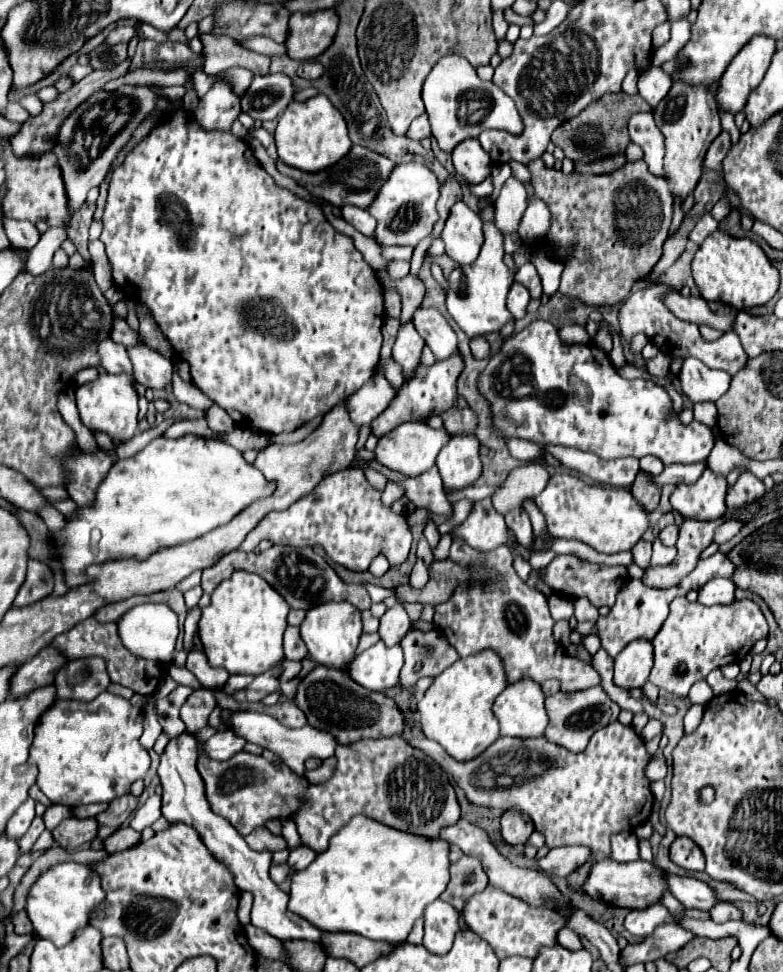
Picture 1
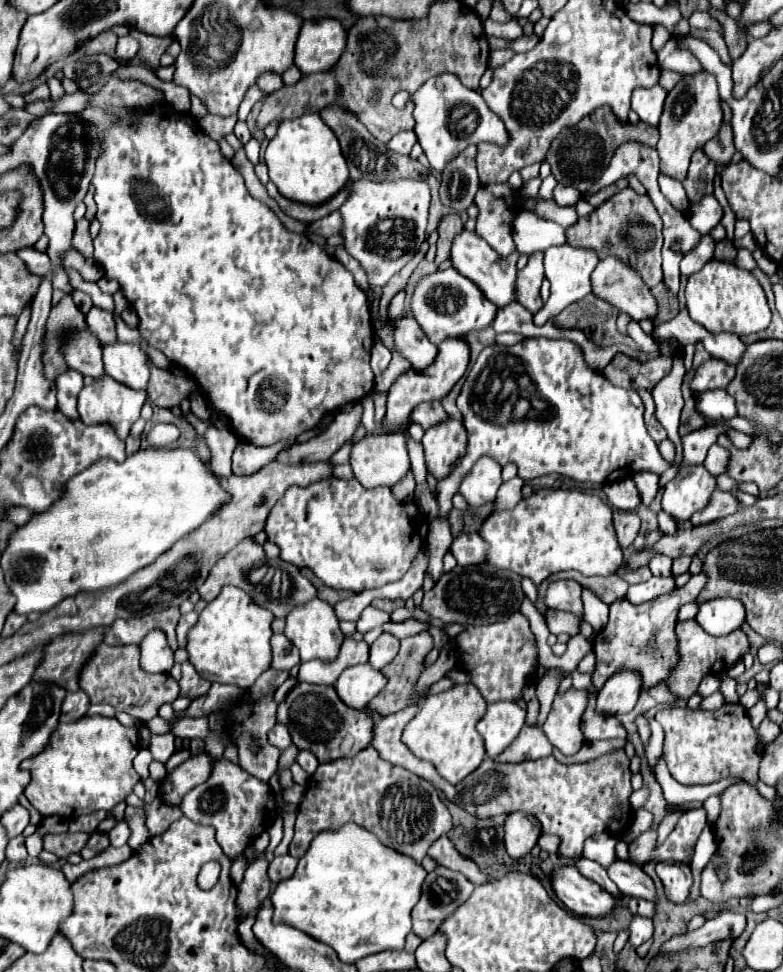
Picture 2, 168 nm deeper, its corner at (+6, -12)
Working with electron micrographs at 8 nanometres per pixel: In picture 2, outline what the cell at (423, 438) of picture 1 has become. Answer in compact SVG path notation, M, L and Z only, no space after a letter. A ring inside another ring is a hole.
M407 433L363 437L361 441L357 441L353 445L351 469L355 473L355 479L365 487L377 487L377 485L393 487L395 483L399 483L411 471L409 449L407 449Z

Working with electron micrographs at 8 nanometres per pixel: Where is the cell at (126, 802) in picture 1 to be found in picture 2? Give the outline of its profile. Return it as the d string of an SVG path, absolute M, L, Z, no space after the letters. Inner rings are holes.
M93 831L93 833L89 835L89 841L87 841L87 845L81 849L81 857L83 857L83 859L91 859L91 857L95 857L97 853L105 851L109 845L111 845L111 843L109 843L109 837L107 837L107 833Z

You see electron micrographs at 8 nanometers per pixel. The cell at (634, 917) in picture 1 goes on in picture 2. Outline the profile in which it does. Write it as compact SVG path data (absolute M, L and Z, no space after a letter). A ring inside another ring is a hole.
M635 915L631 919L631 925L629 925L629 943L633 947L639 947L641 943L645 943L649 937L653 935L653 921L649 917L641 917L641 915Z

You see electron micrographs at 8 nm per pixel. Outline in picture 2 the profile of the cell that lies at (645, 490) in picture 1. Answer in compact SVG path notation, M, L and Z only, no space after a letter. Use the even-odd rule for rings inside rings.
M615 511L613 521L615 521L615 531L617 531L617 537L619 537L619 545L623 549L627 549L629 545L633 545L635 537L641 529L641 519L631 511Z

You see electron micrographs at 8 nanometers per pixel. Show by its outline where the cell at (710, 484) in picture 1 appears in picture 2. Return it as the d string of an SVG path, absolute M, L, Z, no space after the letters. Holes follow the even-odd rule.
M703 465L683 469L673 481L665 485L661 499L663 511L679 521L689 521L693 513L705 509L715 491L715 477Z

